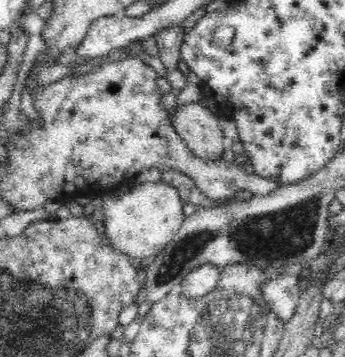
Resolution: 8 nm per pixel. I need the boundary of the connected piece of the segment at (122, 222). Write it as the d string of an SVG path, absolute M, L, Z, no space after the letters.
M160 181L130 185L128 192L118 198L102 197L104 231L111 248L123 252L131 261L140 262L143 257L156 255L175 237L184 219L183 200L179 190Z

